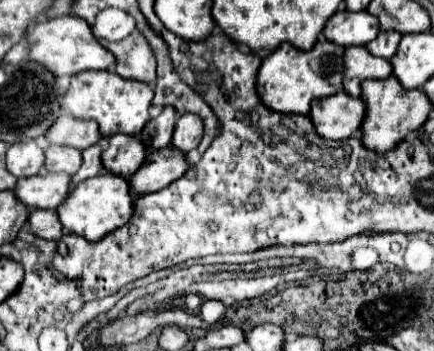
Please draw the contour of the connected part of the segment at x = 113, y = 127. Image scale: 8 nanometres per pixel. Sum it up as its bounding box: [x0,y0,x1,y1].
[62,71,154,137]

